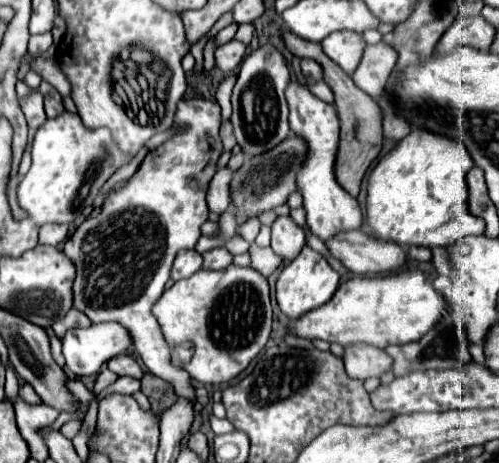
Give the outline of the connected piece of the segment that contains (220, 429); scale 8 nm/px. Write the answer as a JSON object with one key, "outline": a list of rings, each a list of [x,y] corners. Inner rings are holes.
{"outline":[[[211,414],[209,417],[210,422],[212,422],[210,423],[210,426],[215,434],[224,434],[235,430],[235,427],[227,418],[225,419],[218,418],[218,423],[213,423],[215,419],[216,419],[215,416]]]}

